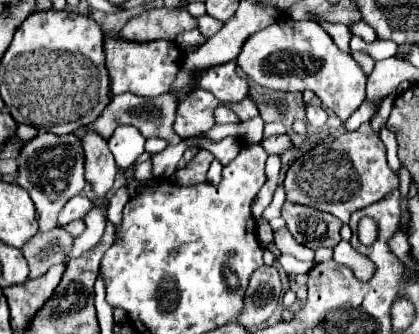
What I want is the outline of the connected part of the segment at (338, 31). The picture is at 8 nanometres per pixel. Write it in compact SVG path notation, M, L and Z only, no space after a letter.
M317 20L327 32L329 32L329 36L335 40L335 44L339 46L339 50L343 50L343 52L351 52L351 48L349 48L349 40L351 40L351 32L349 32L349 28L345 26L345 24L327 24L327 22L323 22L323 20Z

